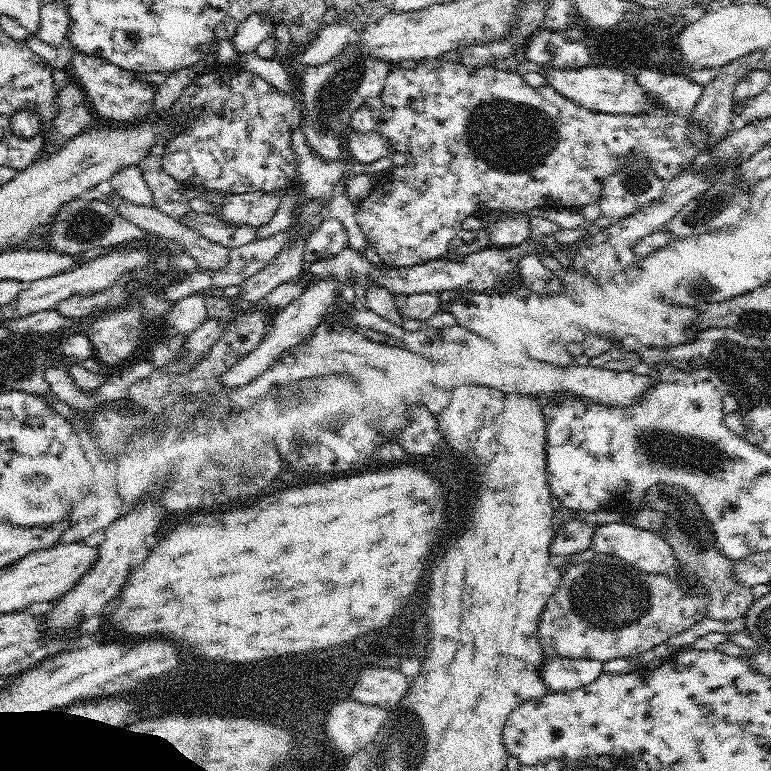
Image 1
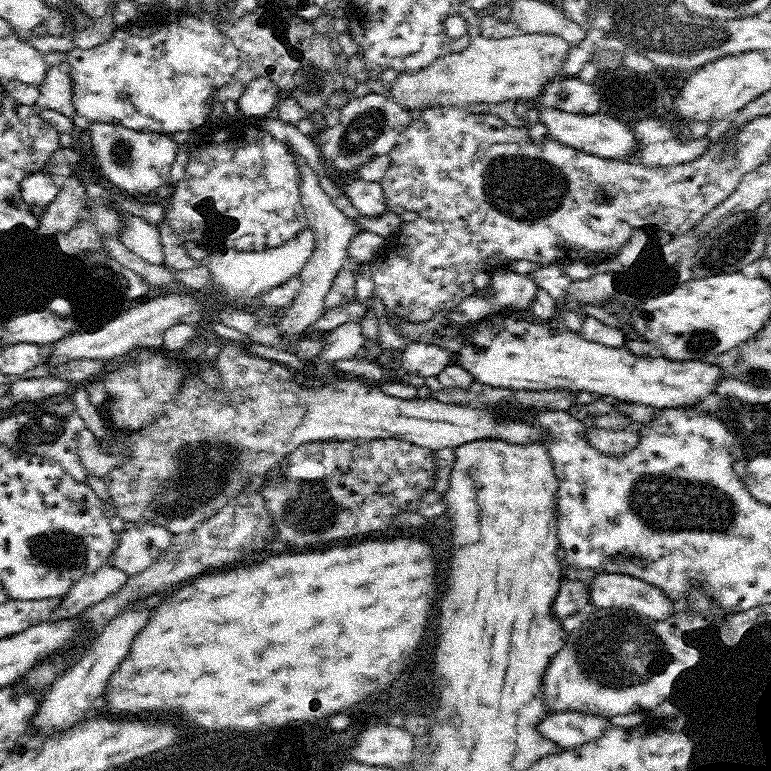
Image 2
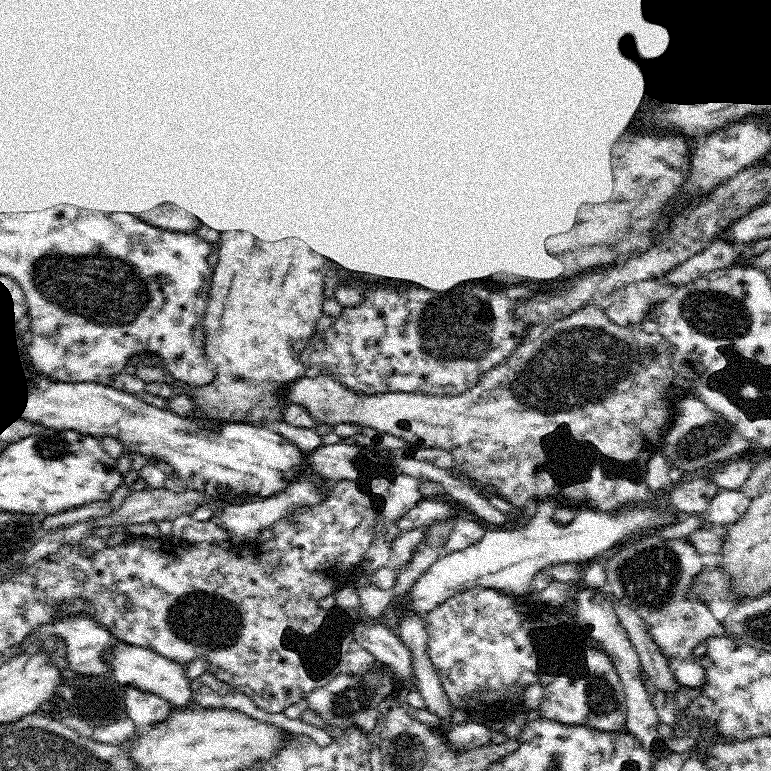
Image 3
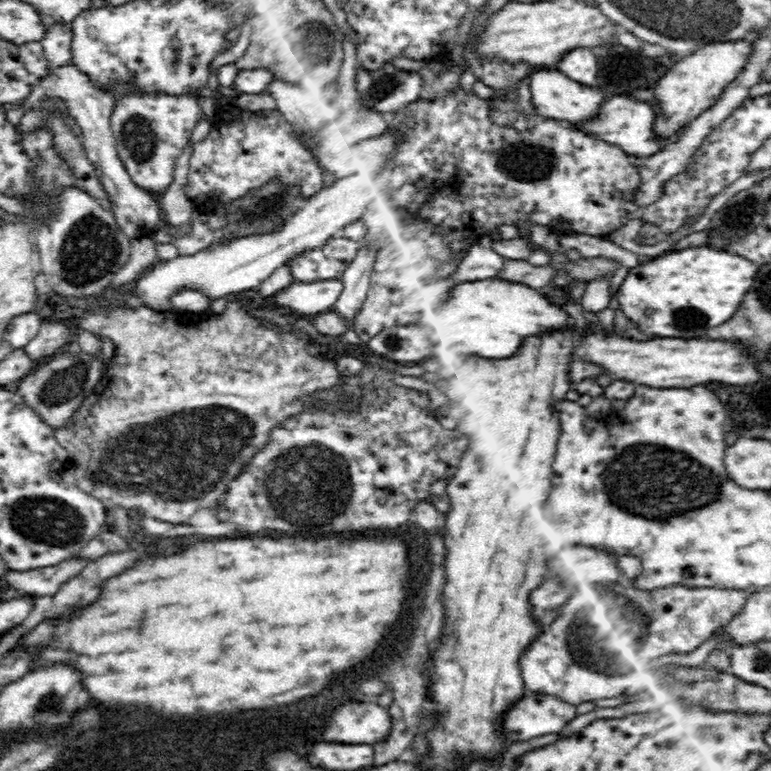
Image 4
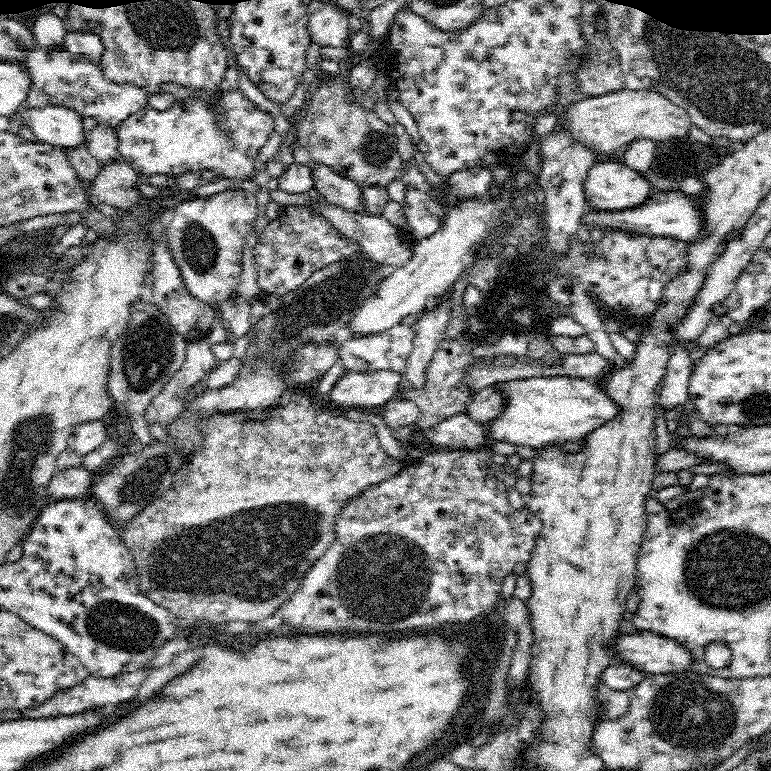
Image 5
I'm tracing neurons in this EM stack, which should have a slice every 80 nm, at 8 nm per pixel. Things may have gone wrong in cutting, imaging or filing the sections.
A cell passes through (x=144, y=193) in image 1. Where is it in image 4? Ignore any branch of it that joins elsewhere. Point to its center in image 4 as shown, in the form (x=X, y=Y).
(x=137, y=214)

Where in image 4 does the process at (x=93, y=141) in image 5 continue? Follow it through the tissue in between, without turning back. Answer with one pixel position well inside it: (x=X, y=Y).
(x=57, y=42)

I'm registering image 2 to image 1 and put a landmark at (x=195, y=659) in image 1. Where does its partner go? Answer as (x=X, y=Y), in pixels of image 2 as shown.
(x=208, y=728)

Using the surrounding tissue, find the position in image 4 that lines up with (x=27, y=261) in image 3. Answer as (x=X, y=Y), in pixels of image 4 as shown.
(x=734, y=504)

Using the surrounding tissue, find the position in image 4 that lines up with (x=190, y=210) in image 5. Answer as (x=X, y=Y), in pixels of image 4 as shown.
(x=134, y=107)

